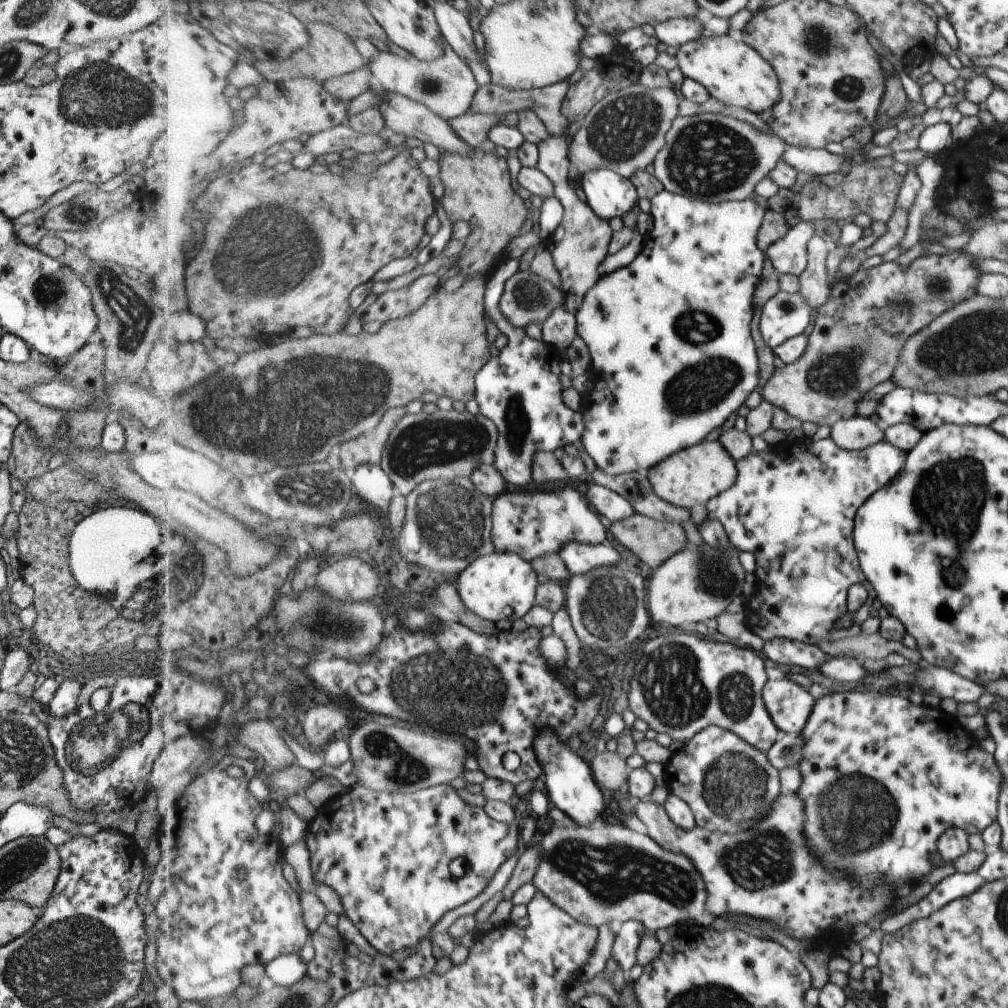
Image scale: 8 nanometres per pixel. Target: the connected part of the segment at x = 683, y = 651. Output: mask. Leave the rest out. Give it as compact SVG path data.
M669 630L667 634L651 639L643 648L644 656L635 667L627 692L632 712L646 721L657 732L666 732L673 742L688 744L698 733L712 725L720 725L737 732L750 744L767 753L780 739L780 730L765 701L764 689L768 684L766 660L757 651L740 648L730 642L700 638L681 630Z

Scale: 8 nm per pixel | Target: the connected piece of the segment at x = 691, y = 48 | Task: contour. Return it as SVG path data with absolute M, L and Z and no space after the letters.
M735 33L702 36L680 48L678 56L685 75L704 84L712 96L727 105L748 108L757 113L771 109L782 100L780 80L773 64Z

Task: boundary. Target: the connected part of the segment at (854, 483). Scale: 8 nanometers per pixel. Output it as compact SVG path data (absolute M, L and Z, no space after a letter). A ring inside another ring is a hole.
M804 437L798 443L786 440L773 445L769 451L754 449L739 465L739 480L726 493L714 497L708 504L708 518L718 519L726 528L730 542L740 551L752 552L756 556L754 572L757 580L764 580L772 596L780 598L782 610L758 610L746 606L750 630L767 641L775 638L797 640L809 645L818 645L824 640L837 641L863 634L862 624L870 617L876 591L860 568L859 558L852 542L852 524L858 508L877 490L894 480L906 468L906 451L892 446L886 440L866 447L861 451L840 448L832 437L821 441ZM852 584L863 584L868 597L853 613L853 625L849 629L836 629L837 618L848 613L846 604L848 588Z

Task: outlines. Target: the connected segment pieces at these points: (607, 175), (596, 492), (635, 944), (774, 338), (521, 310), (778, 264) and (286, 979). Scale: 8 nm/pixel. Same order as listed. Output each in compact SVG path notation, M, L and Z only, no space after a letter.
M612 169L587 171L582 174L588 202L605 219L624 218L640 204L639 188L631 178Z
M589 479L588 484L589 486L586 488L587 497L591 500L592 506L604 515L604 518L615 523L626 520L637 513L635 504L613 488Z
M634 920L625 921L618 927L613 958L627 977L630 976L632 968L638 965L638 948L642 944L644 935L649 931L646 924Z
M781 290L764 307L761 329L766 342L776 350L791 338L809 332L815 318L802 292Z
M520 271L508 281L506 294L501 302L502 312L514 326L526 329L532 323L544 326L545 322L558 310L567 304L567 294L564 289L554 286L550 280L539 276L536 271Z
M810 221L792 226L784 239L767 250L778 272L800 275L809 267L809 244L816 237L816 228Z
M298 953L287 954L269 963L267 974L276 985L292 986L309 974L309 963Z

